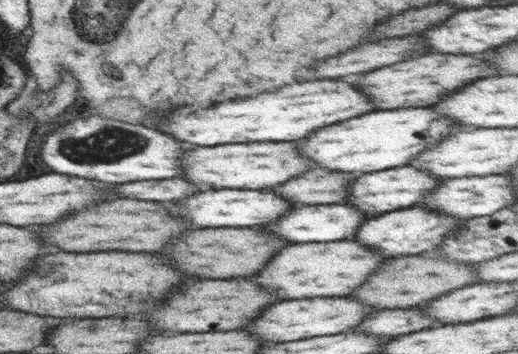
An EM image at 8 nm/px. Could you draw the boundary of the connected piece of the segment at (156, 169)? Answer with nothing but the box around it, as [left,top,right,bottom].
[40,116,194,184]

